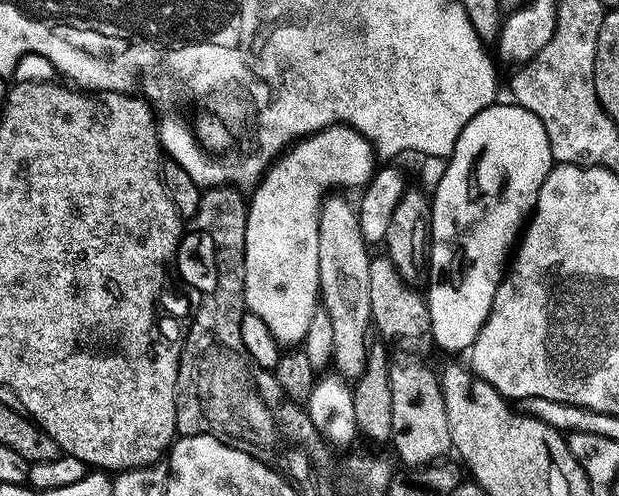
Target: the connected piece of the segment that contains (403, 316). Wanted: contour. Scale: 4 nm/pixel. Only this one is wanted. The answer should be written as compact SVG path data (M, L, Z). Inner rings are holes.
M386 255L376 256L371 262L369 271L369 303L371 304L371 320L376 334L380 333L382 340L391 343L394 339L399 344L400 354L426 358L427 352L433 349L431 338L431 309L427 306L426 296L409 284L393 267L390 257Z

